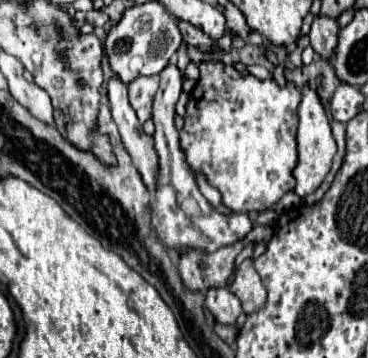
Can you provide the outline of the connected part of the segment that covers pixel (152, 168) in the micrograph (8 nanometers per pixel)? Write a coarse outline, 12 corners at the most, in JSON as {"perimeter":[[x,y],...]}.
{"perimeter":[[107,83],[113,121],[149,191],[155,191],[153,137],[129,103],[127,85]]}

